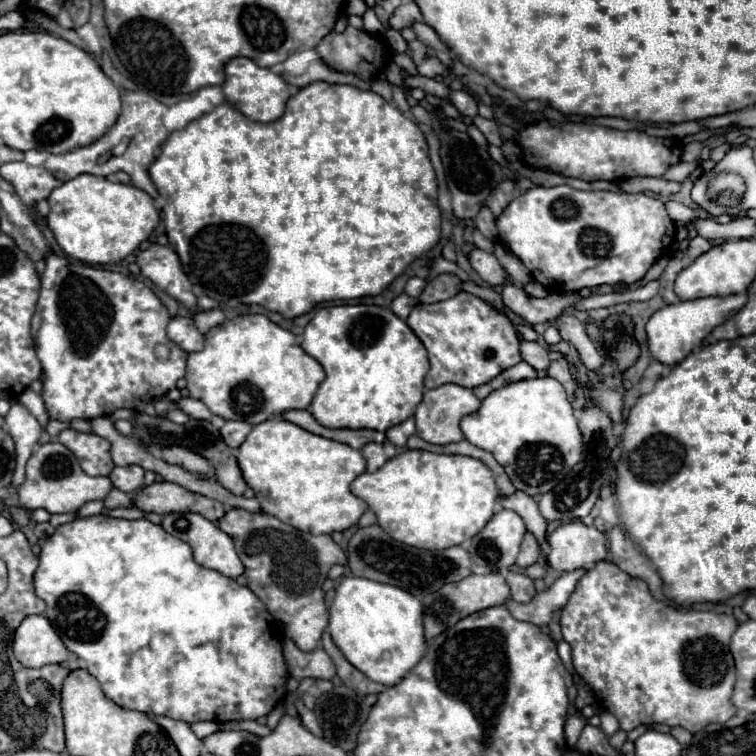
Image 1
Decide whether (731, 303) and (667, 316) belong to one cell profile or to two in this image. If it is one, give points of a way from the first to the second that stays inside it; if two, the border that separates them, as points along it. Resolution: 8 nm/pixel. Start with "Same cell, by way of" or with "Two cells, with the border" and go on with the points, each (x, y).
Same cell, by way of (699, 313)

